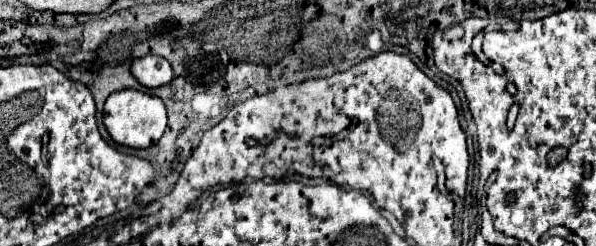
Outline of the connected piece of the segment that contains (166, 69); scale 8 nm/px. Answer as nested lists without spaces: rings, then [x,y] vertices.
[[[143,56],[139,60],[131,60],[131,74],[147,88],[157,88],[173,80],[173,70],[161,56]]]

